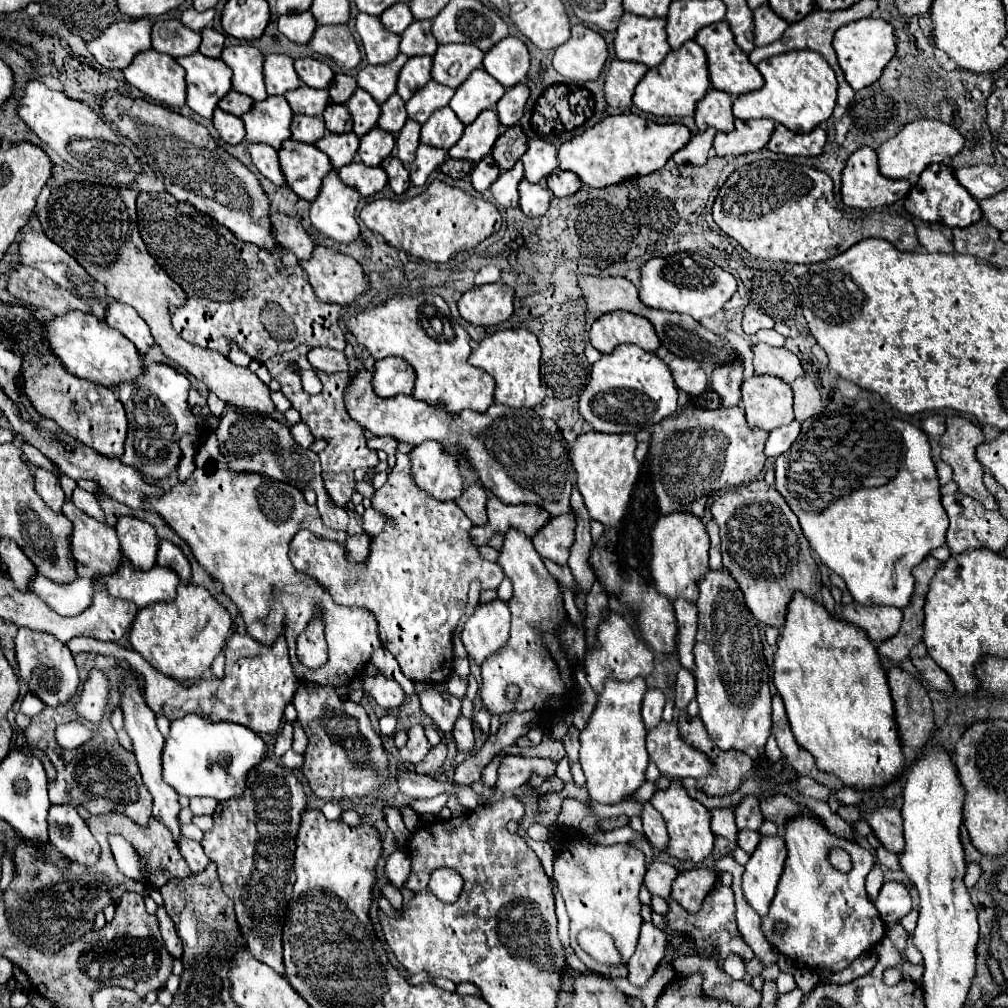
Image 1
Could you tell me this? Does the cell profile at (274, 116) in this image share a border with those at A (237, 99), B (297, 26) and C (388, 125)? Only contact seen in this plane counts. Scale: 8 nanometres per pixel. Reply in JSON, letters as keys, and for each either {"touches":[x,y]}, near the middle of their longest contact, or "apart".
{"A":{"touches":[247,111]},"B":"apart","C":"apart"}

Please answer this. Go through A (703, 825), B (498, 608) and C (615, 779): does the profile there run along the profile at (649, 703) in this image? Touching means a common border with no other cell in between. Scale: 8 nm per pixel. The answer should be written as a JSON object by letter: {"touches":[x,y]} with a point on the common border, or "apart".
{"A":"apart","B":"apart","C":{"touches":[640,710]}}

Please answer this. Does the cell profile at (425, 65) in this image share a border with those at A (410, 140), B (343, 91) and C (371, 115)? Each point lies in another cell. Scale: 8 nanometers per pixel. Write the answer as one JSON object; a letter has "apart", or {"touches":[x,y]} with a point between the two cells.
{"A":"apart","B":"apart","C":"apart"}

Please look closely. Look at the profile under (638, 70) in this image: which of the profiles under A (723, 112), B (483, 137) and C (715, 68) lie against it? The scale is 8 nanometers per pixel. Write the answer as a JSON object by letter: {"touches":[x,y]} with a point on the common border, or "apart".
{"A":"apart","B":"apart","C":"apart"}

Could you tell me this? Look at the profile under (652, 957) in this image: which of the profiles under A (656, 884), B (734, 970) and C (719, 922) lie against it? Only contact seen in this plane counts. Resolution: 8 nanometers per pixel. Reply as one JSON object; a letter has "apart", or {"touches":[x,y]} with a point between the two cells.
{"A":"apart","B":"apart","C":{"touches":[666,948]}}

